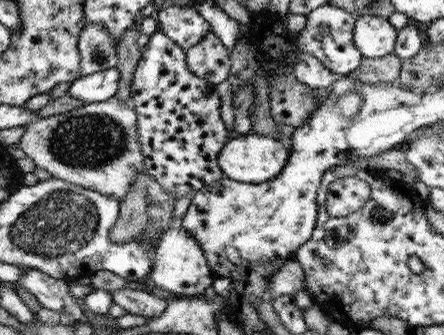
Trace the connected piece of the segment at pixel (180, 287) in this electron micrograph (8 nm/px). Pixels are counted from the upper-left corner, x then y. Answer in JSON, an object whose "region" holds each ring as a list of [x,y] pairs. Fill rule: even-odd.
{"region":[[[180,224],[169,226],[163,233],[156,249],[154,249],[153,266],[150,278],[156,287],[162,288],[177,298],[203,296],[204,292],[213,284],[214,277],[207,265],[204,253],[200,245],[192,238],[192,235]]]}

